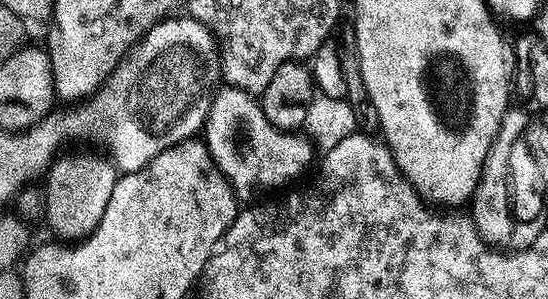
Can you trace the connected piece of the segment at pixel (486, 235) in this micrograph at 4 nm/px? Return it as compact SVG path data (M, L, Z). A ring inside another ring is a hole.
M509 107L500 120L500 129L492 138L492 146L488 151L488 158L484 161L484 170L480 175L480 182L476 185L470 202L470 216L476 225L476 230L481 239L492 246L493 249L501 251L515 251L528 248L530 241L524 235L518 235L518 231L512 226L512 217L508 214L508 201L504 198L504 173L510 167L510 155L516 142L524 135L524 130L530 124L522 110Z

